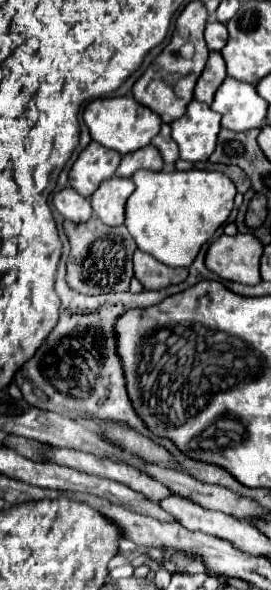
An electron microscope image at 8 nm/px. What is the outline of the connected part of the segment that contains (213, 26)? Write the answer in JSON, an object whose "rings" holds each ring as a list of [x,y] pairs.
{"rings":[[[209,21],[207,23],[207,29],[205,29],[205,41],[207,41],[207,47],[211,51],[221,51],[225,47],[229,39],[229,33],[227,33],[227,27],[219,21]]]}

